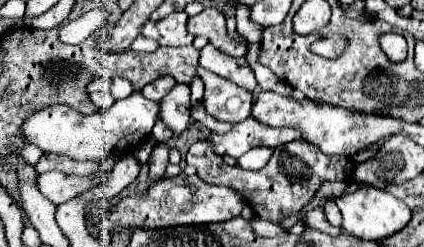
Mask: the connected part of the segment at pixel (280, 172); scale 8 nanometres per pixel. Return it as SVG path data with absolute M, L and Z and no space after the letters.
M199 140L189 148L187 164L197 168L197 176L203 182L237 190L253 210L257 208L257 216L269 222L281 222L283 218L297 214L313 198L323 180L351 180L355 168L349 158L325 156L323 152L317 152L313 144L305 144L305 140L293 140L277 146L263 170L243 170L239 166L227 166L223 158L213 152L209 140Z

